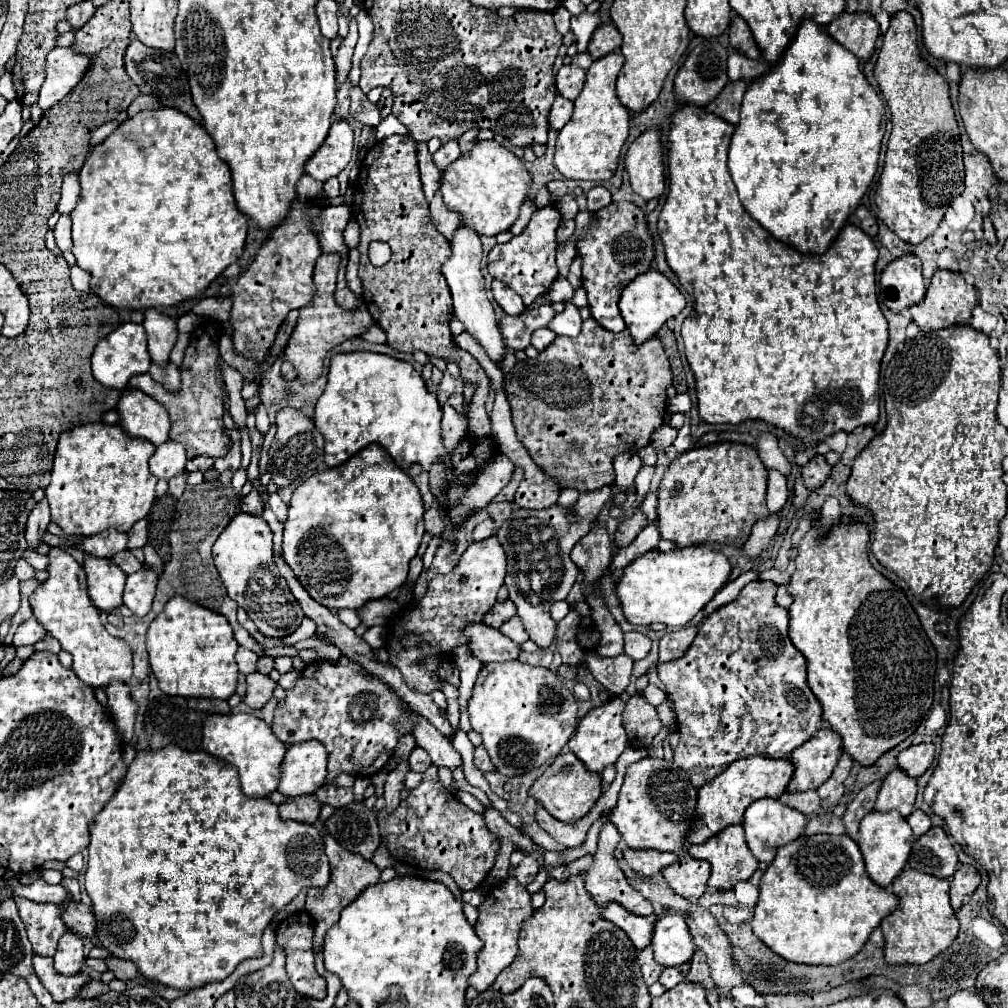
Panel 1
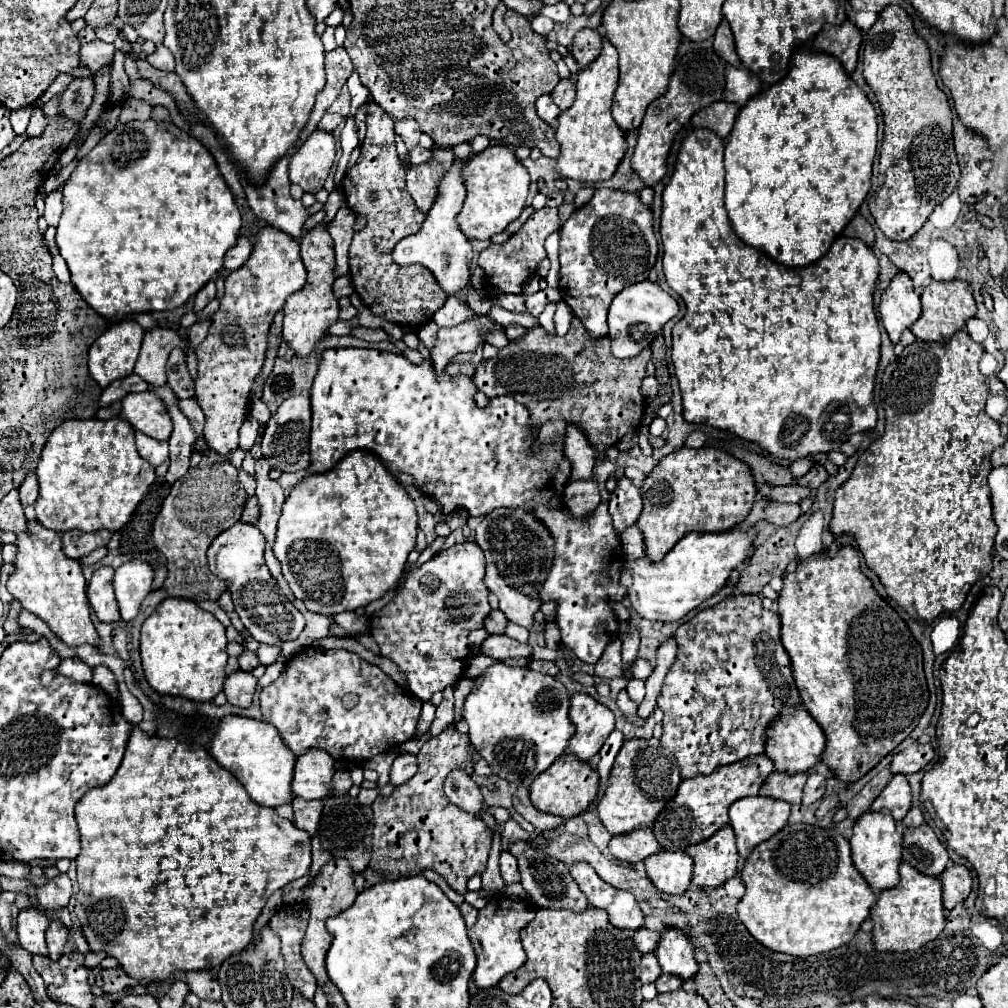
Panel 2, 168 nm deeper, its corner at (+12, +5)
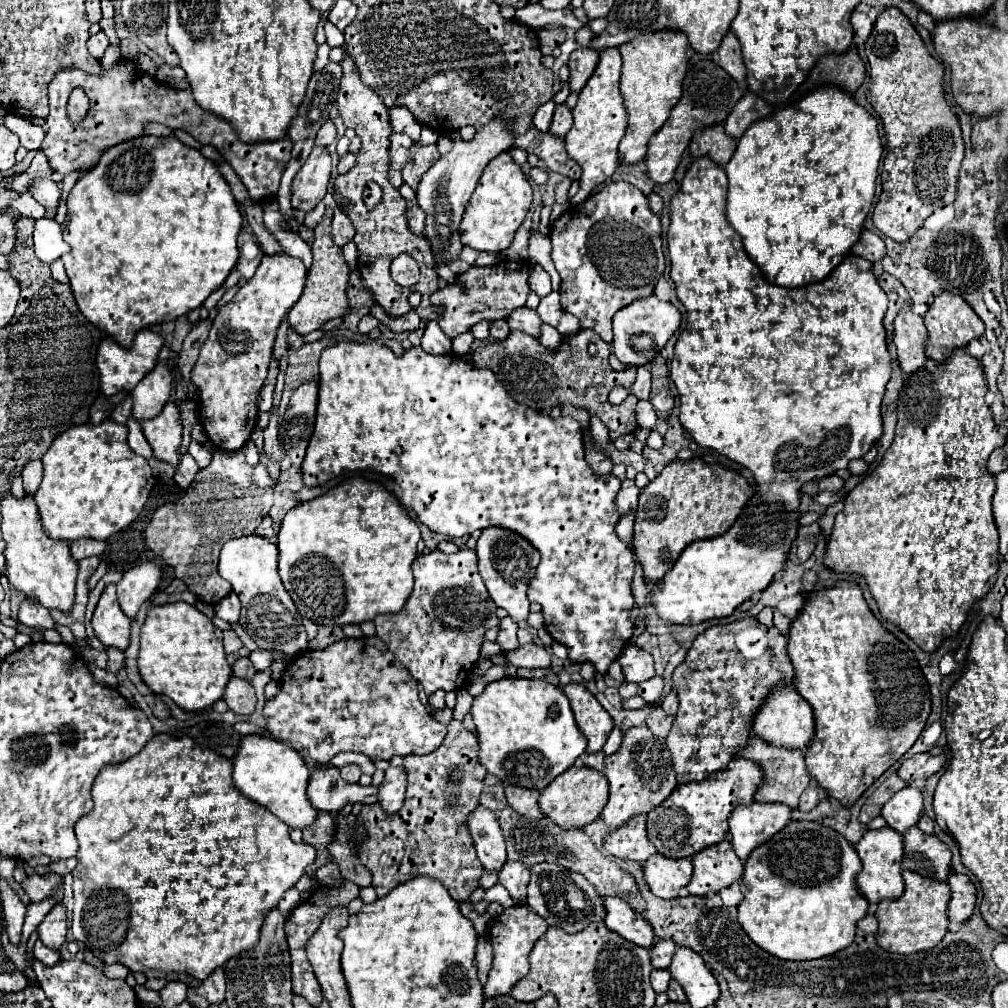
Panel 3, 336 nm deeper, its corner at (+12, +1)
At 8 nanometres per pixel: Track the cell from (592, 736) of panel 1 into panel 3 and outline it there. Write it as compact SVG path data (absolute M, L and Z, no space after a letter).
M566 684L562 688L570 700L572 712L576 716L578 728L588 738L588 752L602 750L610 730L614 728L614 720L610 714L602 708L602 704L594 698L594 694L584 688L582 684Z

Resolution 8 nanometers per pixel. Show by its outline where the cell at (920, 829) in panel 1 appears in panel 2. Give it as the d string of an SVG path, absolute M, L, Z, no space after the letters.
M910 808L908 814L906 814L904 820L902 820L902 826L904 826L904 828L916 828L916 826L920 826L922 822L924 822L924 816L922 816L920 808Z

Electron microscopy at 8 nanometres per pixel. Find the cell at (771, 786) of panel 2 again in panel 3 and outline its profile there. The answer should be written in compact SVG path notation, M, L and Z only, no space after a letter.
M750 734L750 740L746 742L746 746L738 750L738 758L758 762L758 766L764 772L762 784L758 786L758 792L754 796L756 802L780 802L780 804L786 804L790 808L798 808L798 798L810 784L810 776L808 776L808 770L804 764L804 754L800 750L778 748L778 746L764 742L756 734Z

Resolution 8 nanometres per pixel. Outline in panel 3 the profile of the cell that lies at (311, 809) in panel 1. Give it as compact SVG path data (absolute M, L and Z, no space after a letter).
M318 812L314 826L308 826L304 830L304 842L316 848L316 860L306 868L304 874L314 875L320 866L332 862L332 856L328 852L328 844L332 842L332 838L334 838L334 816L330 812Z

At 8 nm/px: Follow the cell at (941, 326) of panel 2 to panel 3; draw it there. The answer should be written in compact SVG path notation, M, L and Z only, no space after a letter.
M942 292L928 308L926 316L924 316L924 324L928 330L928 346L926 346L926 354L928 358L936 360L936 362L944 362L952 350L956 348L964 348L968 346L970 340L980 338L984 334L984 322L978 318L978 314L966 306L966 302L950 292Z

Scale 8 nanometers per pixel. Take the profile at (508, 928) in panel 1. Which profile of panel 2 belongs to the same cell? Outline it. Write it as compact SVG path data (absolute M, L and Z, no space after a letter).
M492 896L488 904L482 910L478 910L476 924L468 928L468 936L478 958L476 970L472 974L472 980L476 982L478 988L496 986L504 974L510 974L518 966L522 966L522 962L526 960L526 954L520 944L520 930L528 922L532 922L532 918L534 918L532 906L524 902L512 902L512 906L506 908L506 896Z

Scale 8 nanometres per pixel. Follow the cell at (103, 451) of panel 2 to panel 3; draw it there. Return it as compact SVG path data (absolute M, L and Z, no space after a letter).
M114 420L66 430L52 442L42 462L44 480L34 500L46 534L56 540L110 538L136 520L157 483L146 458L134 454L130 446L126 446L126 426Z

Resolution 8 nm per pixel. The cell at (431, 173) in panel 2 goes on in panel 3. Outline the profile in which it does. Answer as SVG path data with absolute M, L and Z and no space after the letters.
M414 142L414 146L410 148L412 156L408 158L408 162L402 168L402 178L404 182L414 188L418 184L418 178L440 158L440 152L436 148L436 144L430 146L422 146L420 142Z

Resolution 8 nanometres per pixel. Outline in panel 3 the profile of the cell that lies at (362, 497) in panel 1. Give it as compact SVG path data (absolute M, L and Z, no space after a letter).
M354 476L320 498L302 502L284 516L278 532L280 578L304 618L324 626L362 624L378 614L396 614L406 606L414 586L410 566L416 560L418 540L420 528L400 502L382 484Z

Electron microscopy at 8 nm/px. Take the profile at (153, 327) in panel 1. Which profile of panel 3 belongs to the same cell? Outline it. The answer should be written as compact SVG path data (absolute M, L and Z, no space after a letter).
M158 362L156 368L132 390L134 400L132 416L136 420L154 418L170 400L170 394L172 394L172 374L166 364Z

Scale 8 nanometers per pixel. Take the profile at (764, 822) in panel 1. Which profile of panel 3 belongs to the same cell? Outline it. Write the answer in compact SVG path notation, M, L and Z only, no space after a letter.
M752 802L750 806L736 806L728 818L736 856L746 860L754 848L770 840L790 822L790 812L784 804Z

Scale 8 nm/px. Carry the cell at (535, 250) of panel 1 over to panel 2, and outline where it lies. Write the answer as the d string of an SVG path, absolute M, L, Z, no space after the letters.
M542 208L542 210L536 210L524 222L524 226L516 234L512 234L506 242L490 244L486 250L482 250L478 256L478 266L486 274L486 284L490 284L506 294L508 292L522 294L522 286L538 270L540 262L546 258L546 250L544 250L546 236L556 232L556 228L558 228L558 212L554 208Z

